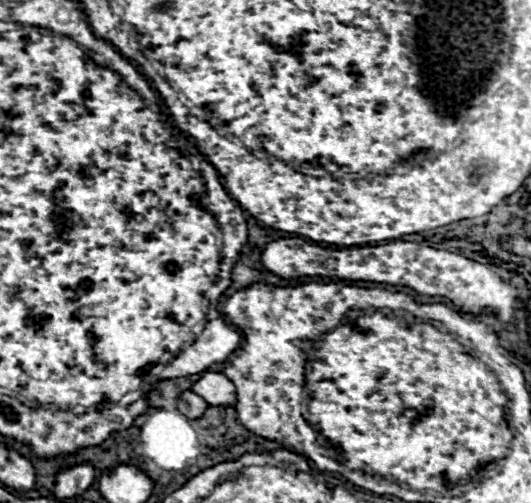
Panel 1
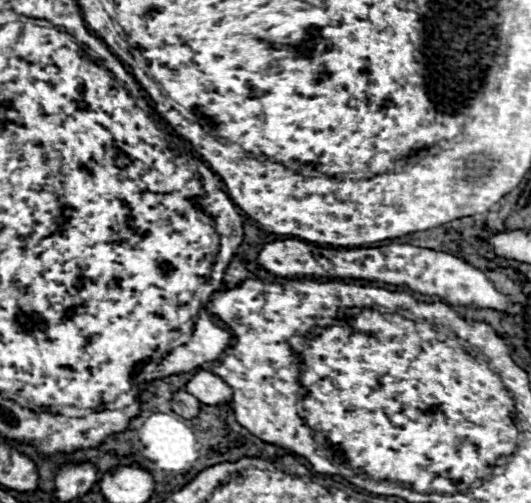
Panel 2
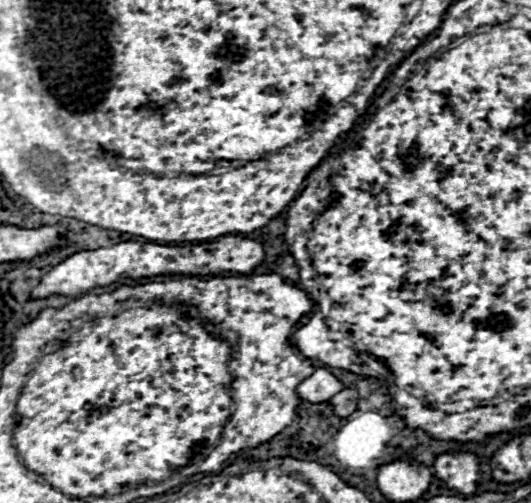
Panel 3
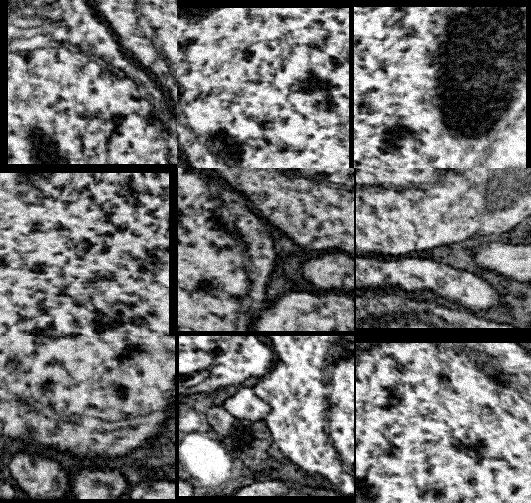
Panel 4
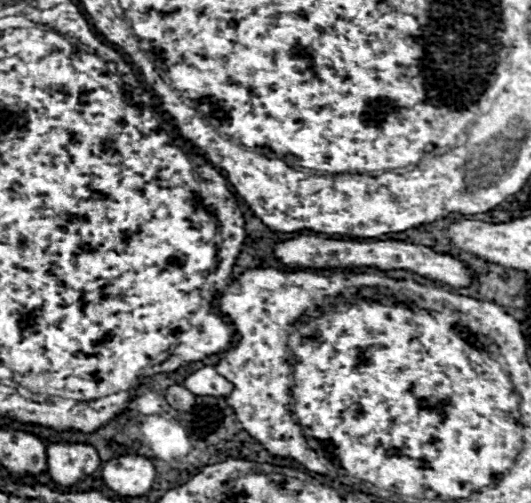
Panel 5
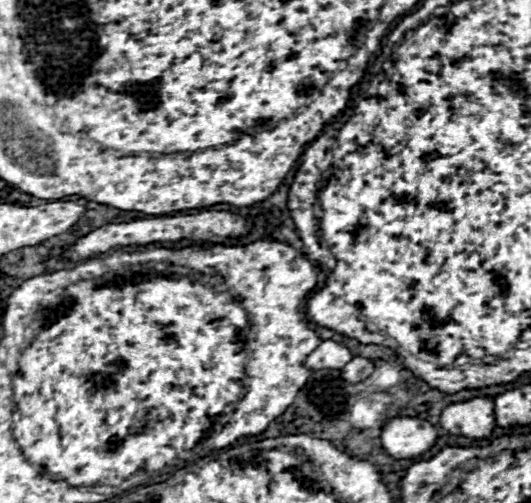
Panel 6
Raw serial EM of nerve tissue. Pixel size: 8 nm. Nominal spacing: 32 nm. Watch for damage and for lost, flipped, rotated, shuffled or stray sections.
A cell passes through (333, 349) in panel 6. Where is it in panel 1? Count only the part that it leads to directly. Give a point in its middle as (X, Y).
(215, 389)

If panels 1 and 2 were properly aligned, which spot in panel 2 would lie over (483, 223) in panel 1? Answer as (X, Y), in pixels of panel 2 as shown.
(482, 222)

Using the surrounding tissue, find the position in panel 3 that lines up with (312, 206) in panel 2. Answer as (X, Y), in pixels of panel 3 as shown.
(215, 203)

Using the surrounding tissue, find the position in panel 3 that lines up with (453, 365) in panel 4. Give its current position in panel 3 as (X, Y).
(103, 329)

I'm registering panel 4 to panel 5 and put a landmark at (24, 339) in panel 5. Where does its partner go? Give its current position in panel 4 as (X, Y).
(41, 347)

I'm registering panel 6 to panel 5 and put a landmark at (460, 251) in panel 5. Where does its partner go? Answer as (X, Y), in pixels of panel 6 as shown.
(64, 232)

